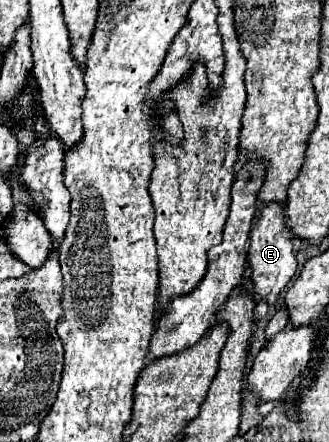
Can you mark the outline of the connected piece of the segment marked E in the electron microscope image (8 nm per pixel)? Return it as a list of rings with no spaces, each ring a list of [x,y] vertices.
[[[268,205],[262,209],[262,213],[258,215],[252,233],[250,233],[250,267],[252,267],[252,281],[256,287],[256,293],[268,301],[270,305],[274,305],[280,297],[280,293],[286,289],[286,285],[292,281],[294,273],[296,273],[296,257],[292,251],[292,243],[290,243],[290,231],[284,223],[284,211],[280,205]]]

